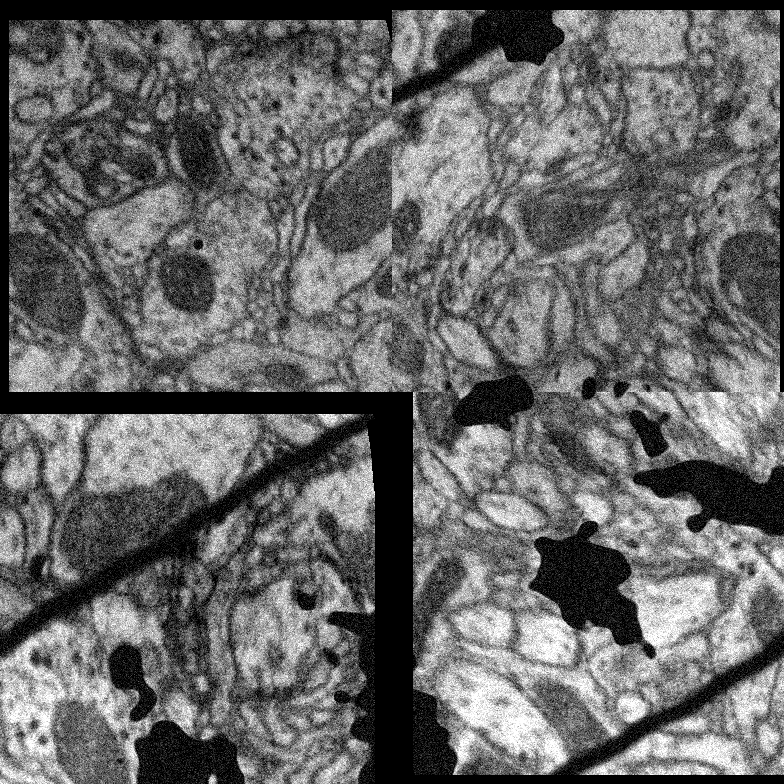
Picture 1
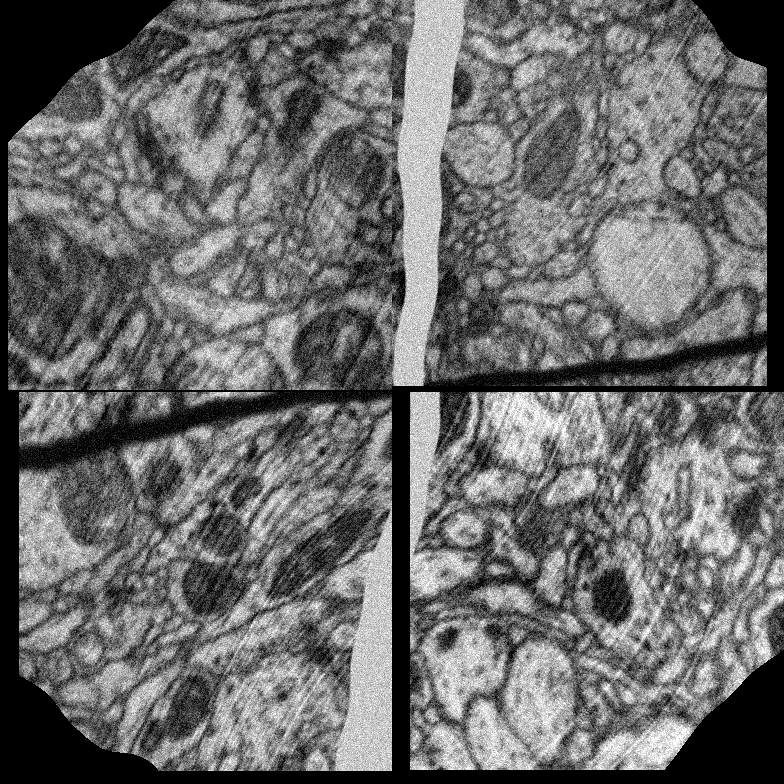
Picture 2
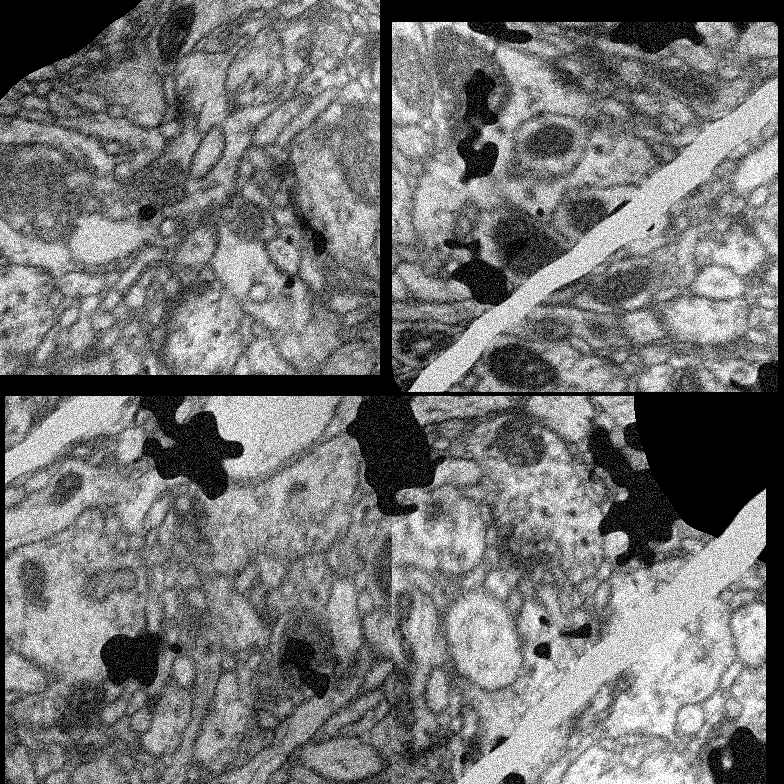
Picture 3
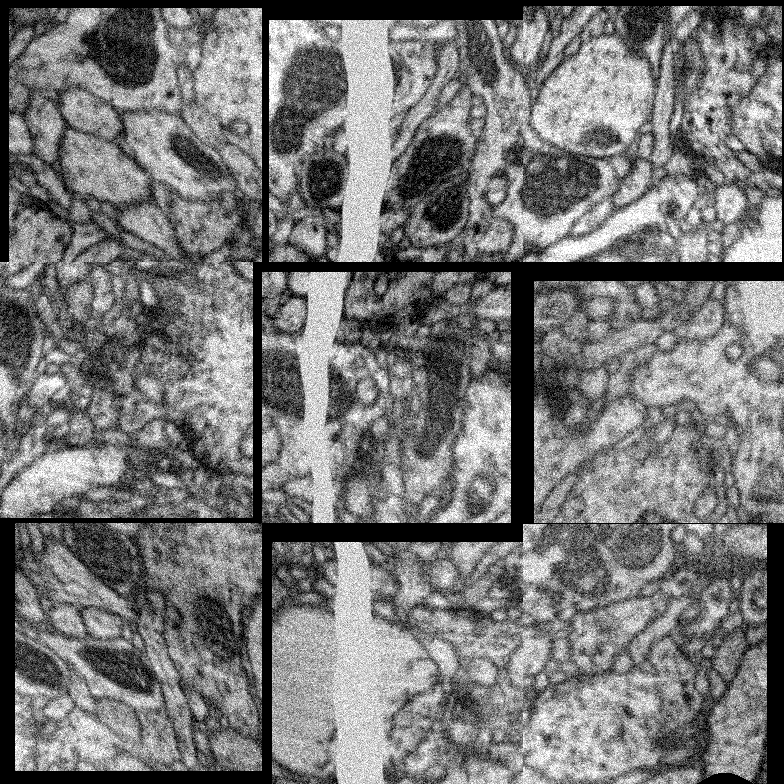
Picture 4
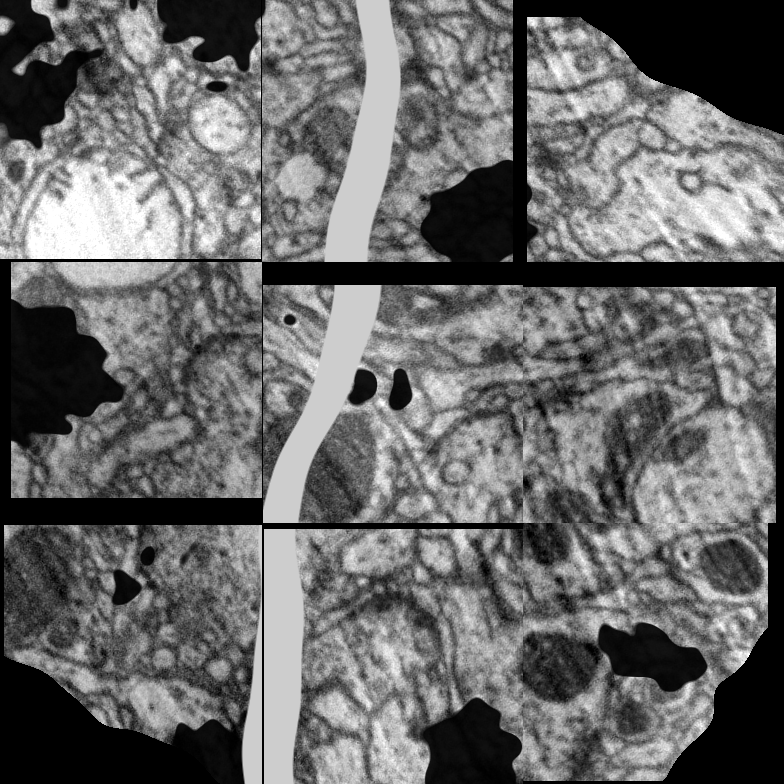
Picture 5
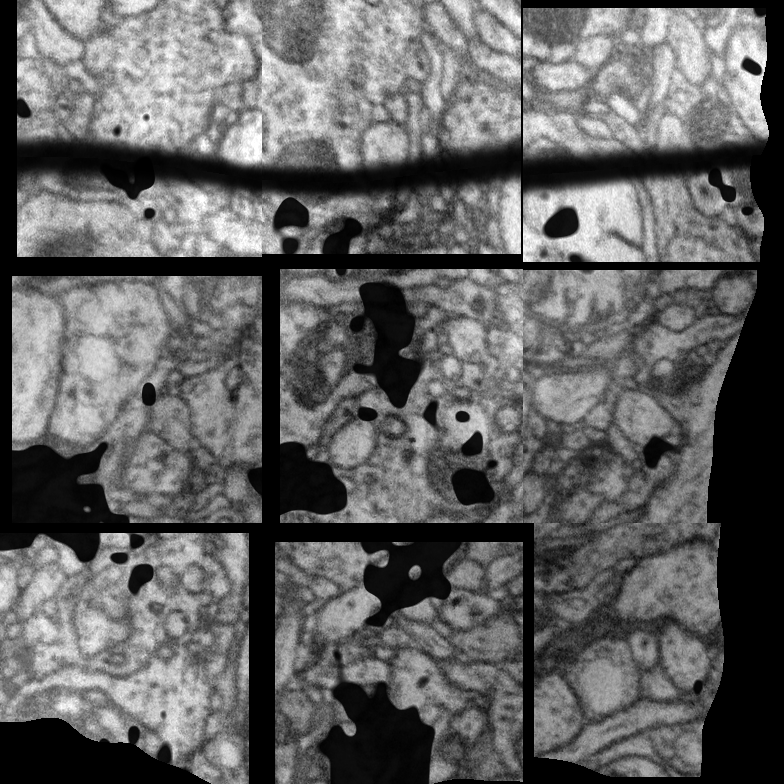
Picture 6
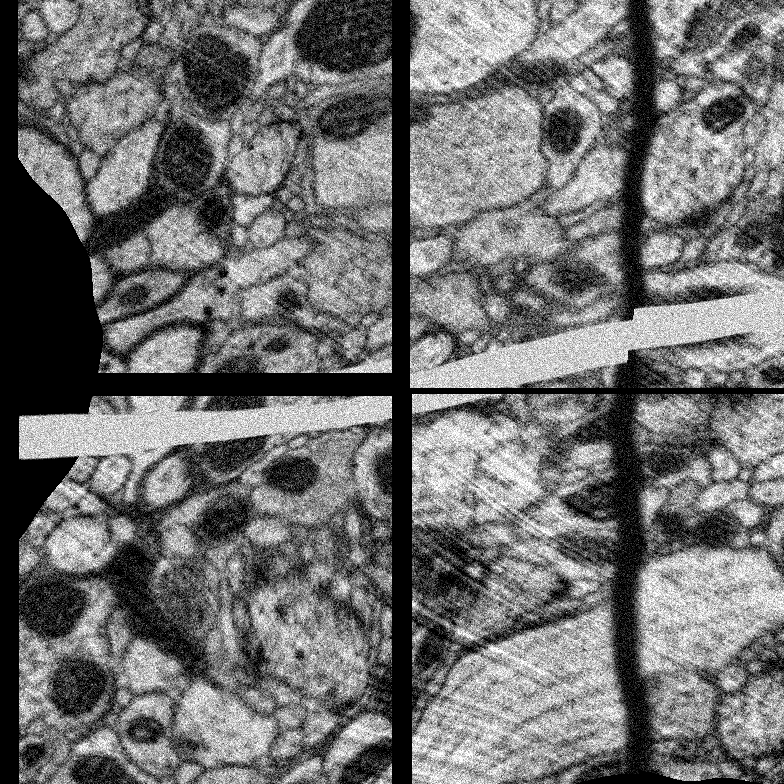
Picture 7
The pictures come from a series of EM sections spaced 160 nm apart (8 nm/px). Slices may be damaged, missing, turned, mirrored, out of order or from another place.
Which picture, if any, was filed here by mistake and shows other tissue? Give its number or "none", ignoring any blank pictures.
7

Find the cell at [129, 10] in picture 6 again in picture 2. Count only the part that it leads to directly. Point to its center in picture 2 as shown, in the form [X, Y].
[550, 585]

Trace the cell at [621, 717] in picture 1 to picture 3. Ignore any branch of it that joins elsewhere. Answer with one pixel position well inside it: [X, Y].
[714, 282]

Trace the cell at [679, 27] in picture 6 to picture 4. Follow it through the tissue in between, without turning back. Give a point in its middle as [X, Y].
[119, 719]

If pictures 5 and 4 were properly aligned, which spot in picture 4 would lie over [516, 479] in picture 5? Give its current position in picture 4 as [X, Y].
[433, 246]

